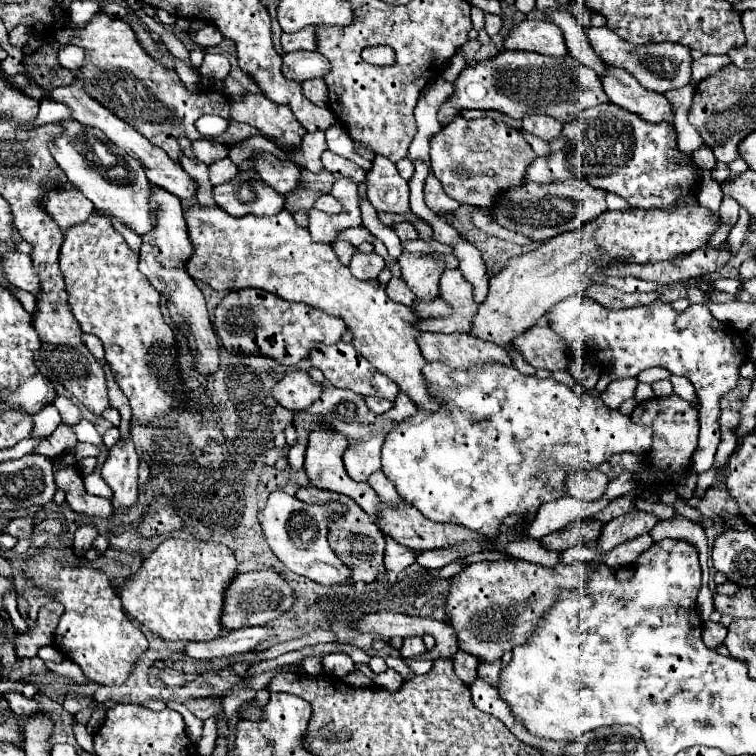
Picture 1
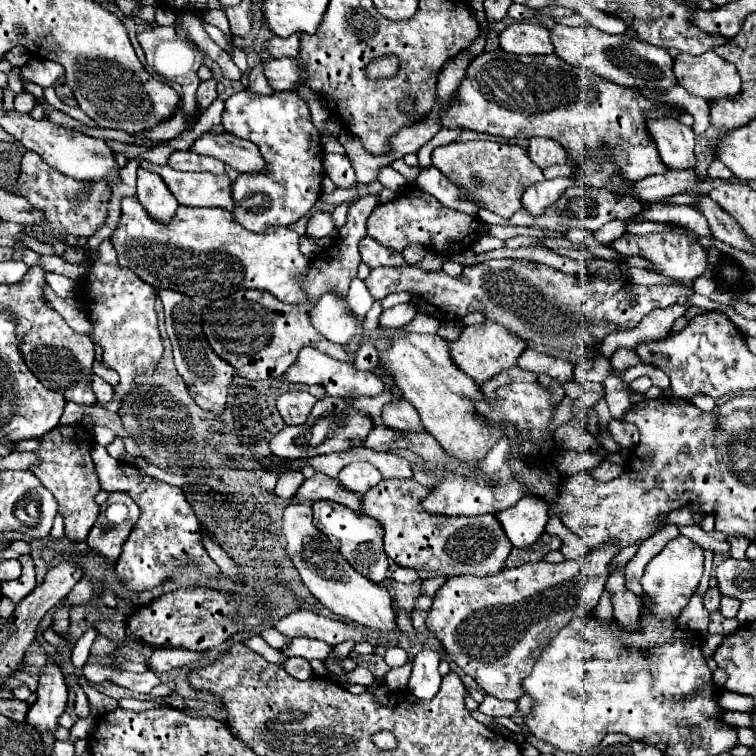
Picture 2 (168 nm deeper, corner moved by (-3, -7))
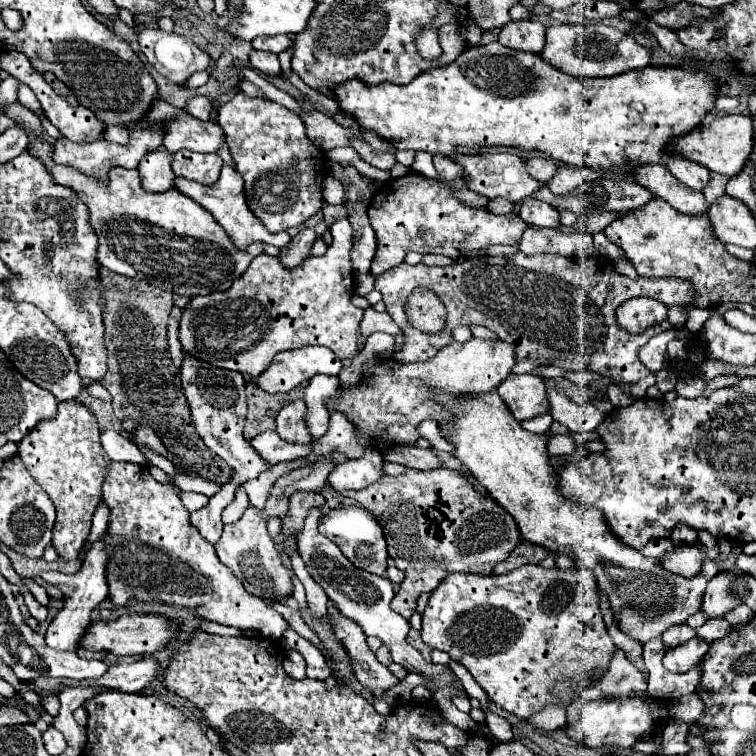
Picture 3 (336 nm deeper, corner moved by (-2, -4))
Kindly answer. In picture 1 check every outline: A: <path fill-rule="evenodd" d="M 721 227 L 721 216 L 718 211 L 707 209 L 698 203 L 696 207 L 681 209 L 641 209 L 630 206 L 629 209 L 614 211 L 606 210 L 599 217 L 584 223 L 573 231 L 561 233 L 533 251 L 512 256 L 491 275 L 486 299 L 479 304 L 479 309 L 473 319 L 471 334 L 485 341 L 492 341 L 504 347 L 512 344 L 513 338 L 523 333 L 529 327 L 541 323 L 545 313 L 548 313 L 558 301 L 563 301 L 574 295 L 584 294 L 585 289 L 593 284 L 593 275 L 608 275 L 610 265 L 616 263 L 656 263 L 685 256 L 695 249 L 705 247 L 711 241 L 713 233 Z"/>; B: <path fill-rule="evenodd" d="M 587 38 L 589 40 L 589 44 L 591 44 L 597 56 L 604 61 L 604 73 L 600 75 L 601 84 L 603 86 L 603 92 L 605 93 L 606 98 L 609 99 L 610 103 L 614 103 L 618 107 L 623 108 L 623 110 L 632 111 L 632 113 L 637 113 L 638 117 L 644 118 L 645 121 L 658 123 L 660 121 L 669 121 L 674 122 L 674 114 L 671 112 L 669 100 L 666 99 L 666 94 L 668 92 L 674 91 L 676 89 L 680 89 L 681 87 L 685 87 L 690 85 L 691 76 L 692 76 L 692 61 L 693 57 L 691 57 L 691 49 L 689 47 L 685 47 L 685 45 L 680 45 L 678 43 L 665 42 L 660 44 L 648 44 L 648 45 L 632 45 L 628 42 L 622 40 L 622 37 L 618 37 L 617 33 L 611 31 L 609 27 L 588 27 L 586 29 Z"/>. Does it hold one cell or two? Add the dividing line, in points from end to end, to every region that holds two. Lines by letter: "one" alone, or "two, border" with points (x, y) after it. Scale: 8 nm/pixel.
A: one
B: two, border (604, 63), (621, 66), (645, 88), (665, 94)

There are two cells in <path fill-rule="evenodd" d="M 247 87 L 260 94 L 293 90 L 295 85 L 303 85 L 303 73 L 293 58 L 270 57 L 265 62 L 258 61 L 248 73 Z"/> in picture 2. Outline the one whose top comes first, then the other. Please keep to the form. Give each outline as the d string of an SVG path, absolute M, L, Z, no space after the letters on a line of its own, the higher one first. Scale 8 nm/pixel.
M270 57L263 62L263 71L268 79L270 87L275 91L293 90L295 85L303 85L303 73L296 65L293 58L274 58Z
M258 61L257 65L253 69L249 69L248 78L248 89L260 94L268 94L275 92L275 90L273 90L273 88L270 87L268 79L264 74L262 61Z

